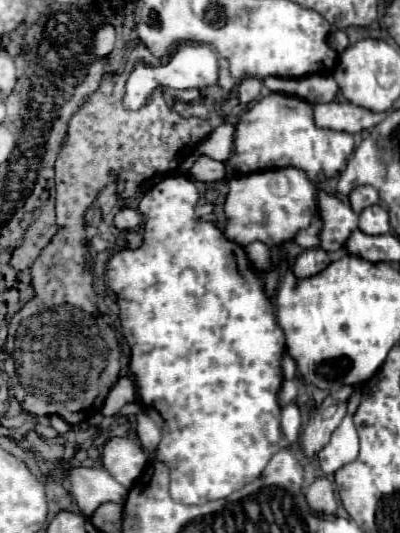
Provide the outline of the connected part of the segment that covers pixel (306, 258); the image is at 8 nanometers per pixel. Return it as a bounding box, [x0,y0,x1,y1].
[293,248,331,278]

